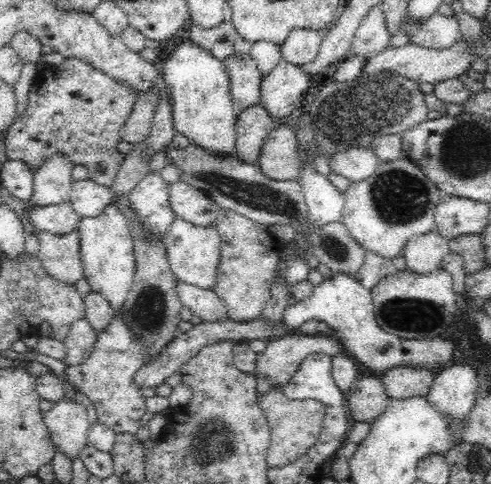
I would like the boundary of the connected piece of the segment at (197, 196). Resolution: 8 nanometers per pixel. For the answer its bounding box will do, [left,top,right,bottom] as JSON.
[169,180,220,226]

